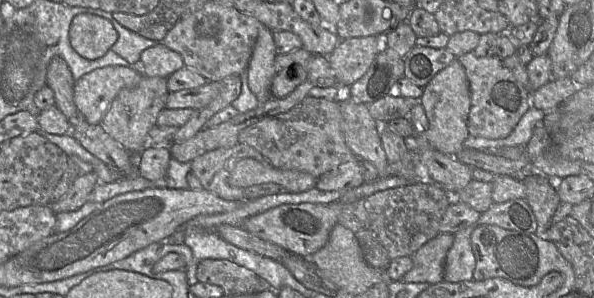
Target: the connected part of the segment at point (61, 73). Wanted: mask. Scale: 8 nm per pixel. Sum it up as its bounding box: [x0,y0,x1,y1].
[46,56,79,120]

